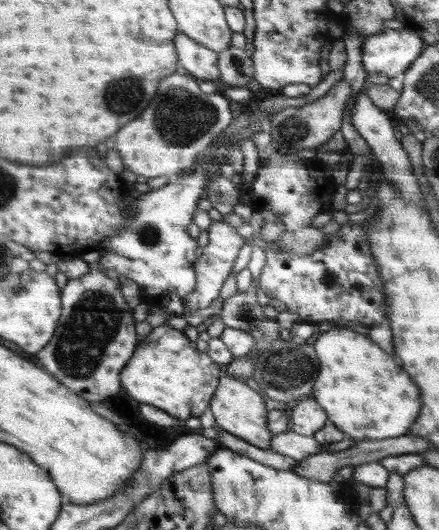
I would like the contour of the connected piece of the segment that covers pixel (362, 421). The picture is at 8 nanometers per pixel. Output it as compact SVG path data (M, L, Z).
M346 327L322 332L313 347L320 359L318 377L314 382L314 400L325 409L329 422L357 440L385 440L408 431L420 411L418 387L396 365L382 347L368 336Z

